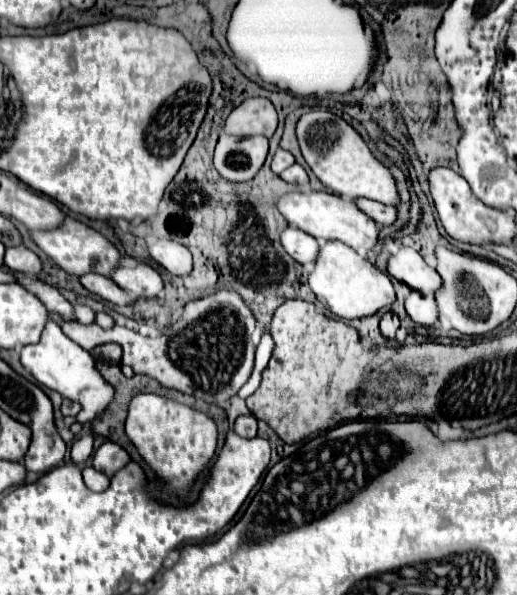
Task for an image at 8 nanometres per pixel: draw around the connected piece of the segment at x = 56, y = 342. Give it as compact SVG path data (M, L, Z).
M49 320L41 340L37 344L29 344L21 350L21 364L47 388L59 392L63 398L75 400L81 404L81 412L77 415L77 422L85 424L91 422L93 418L101 416L107 406L113 400L113 386L109 386L109 382L105 382L105 378L99 374L93 356L83 350L81 346L77 346L69 336L65 336L61 332L61 328L57 326L57 322Z

